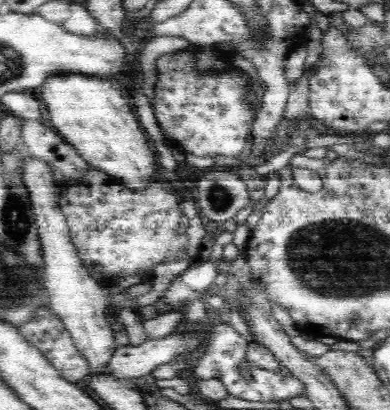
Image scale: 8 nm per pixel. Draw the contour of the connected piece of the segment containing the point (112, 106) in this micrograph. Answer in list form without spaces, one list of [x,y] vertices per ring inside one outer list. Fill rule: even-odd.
[[[56,73],[42,84],[38,97],[46,104],[52,126],[58,129],[64,140],[70,143],[88,164],[108,173],[109,176],[119,178],[126,187],[147,189],[153,183],[156,160],[154,152],[150,150],[146,131],[142,132],[138,117],[134,116],[130,105],[126,104],[126,99],[122,97],[120,90],[114,88],[112,82],[82,73]]]

